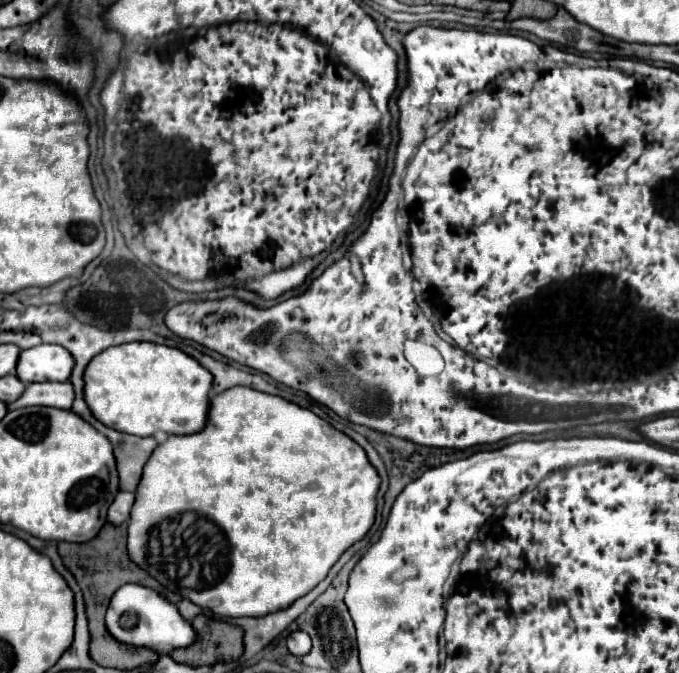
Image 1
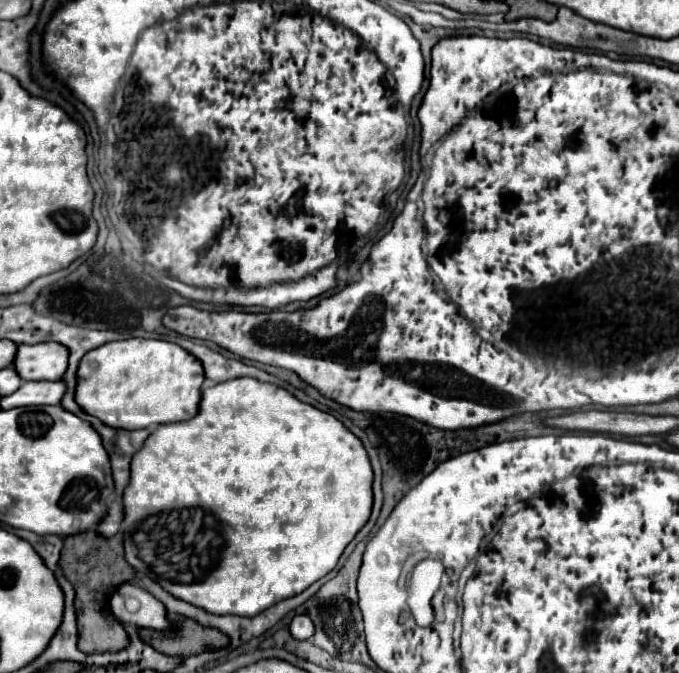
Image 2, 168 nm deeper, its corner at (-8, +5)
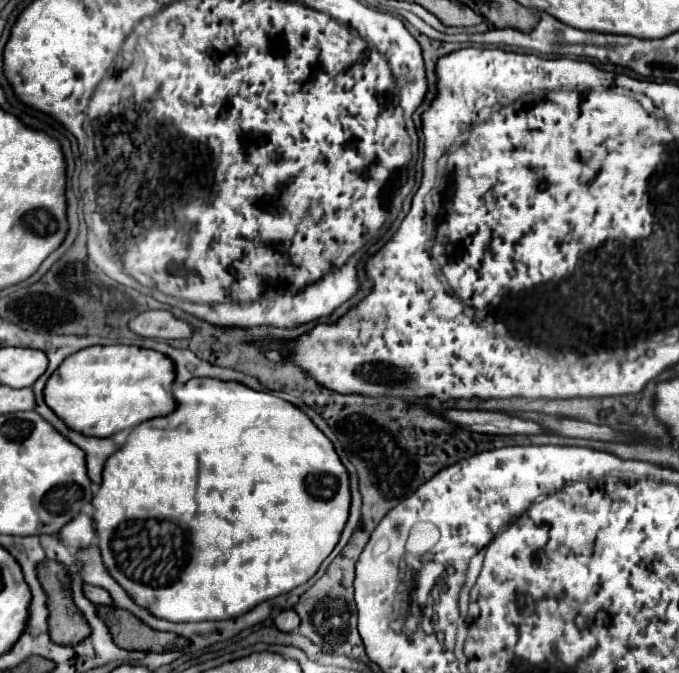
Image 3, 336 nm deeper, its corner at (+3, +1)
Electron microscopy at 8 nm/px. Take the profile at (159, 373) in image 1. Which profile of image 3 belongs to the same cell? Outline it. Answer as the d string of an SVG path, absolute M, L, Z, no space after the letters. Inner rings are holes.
M134 345L88 347L64 359L44 389L44 401L74 431L92 437L112 437L148 419L166 417L176 409L172 383L176 365L166 355Z

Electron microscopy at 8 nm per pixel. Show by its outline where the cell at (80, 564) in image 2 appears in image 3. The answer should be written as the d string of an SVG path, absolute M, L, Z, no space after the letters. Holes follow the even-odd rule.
M44 561L38 567L38 579L48 593L50 637L58 645L74 647L90 635L90 625L72 601L72 577L60 561Z

